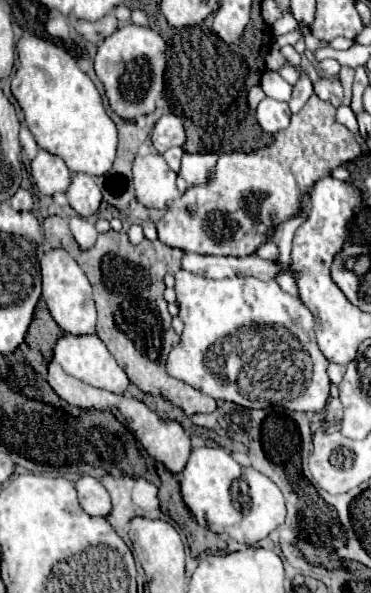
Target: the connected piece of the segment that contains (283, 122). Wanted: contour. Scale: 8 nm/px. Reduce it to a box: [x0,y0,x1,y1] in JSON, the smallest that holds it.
[256,98,290,134]

